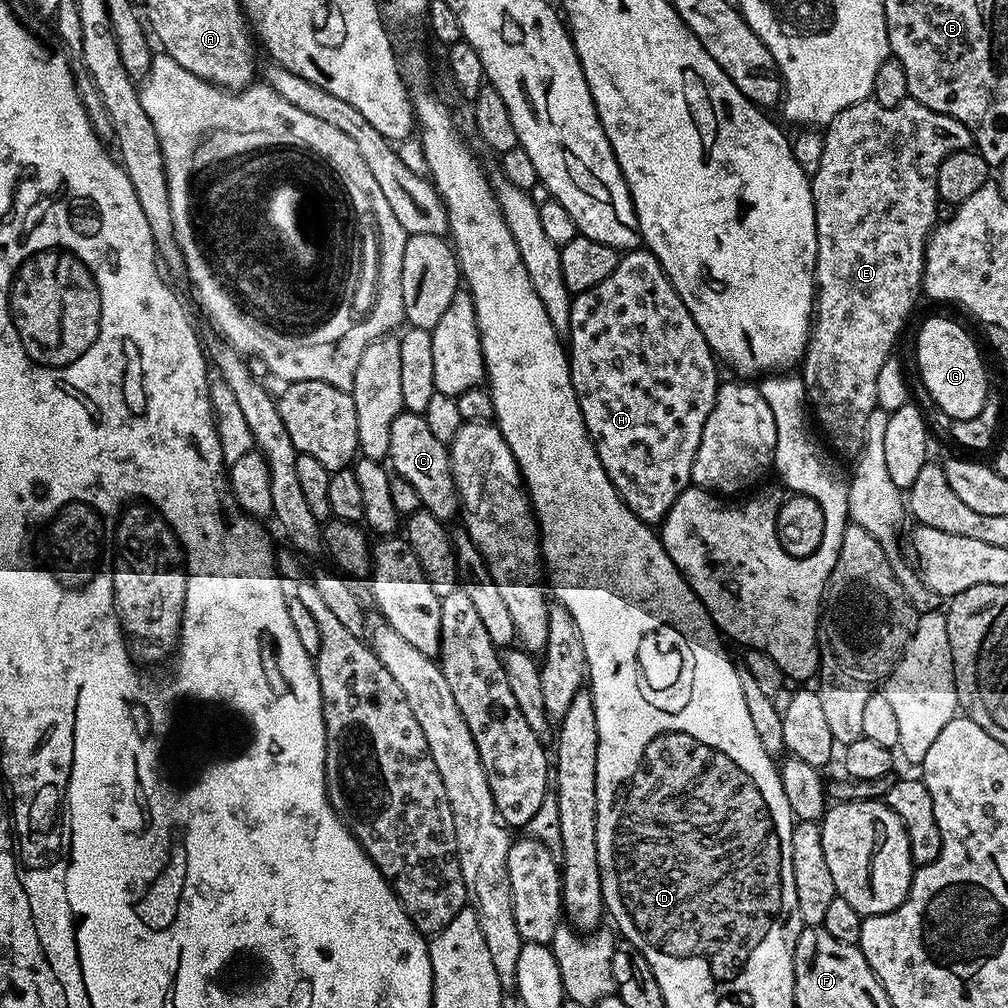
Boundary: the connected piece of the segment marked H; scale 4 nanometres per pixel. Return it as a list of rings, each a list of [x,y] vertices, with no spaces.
[[[617,270],[598,286],[573,295],[570,306],[570,326],[566,333],[568,369],[574,386],[574,394],[578,398],[578,406],[582,410],[588,437],[592,439],[592,445],[598,454],[598,462],[602,462],[602,470],[606,470],[610,482],[616,487],[616,492],[626,507],[645,524],[656,526],[663,521],[670,506],[674,506],[678,494],[682,494],[692,484],[694,454],[698,454],[704,427],[714,410],[716,390],[720,387],[722,380],[721,377],[716,377],[717,357],[706,342],[702,330],[698,330],[698,322],[694,322],[690,310],[686,310],[682,298],[674,290],[672,283],[668,281],[667,274],[659,270],[653,270],[653,272],[624,271]]]

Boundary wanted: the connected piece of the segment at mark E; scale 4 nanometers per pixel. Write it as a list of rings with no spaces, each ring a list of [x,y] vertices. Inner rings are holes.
[[[866,99],[857,104],[851,104],[846,106],[846,110],[842,110],[838,113],[833,120],[823,129],[822,135],[824,137],[824,145],[822,146],[822,162],[818,162],[818,170],[811,176],[812,181],[812,197],[814,198],[814,222],[816,223],[816,237],[818,238],[818,250],[816,251],[816,303],[814,305],[814,319],[812,322],[812,331],[808,338],[808,347],[804,349],[804,359],[802,361],[802,375],[804,377],[804,389],[808,395],[808,402],[810,405],[811,415],[814,417],[815,423],[818,425],[819,431],[822,433],[823,439],[830,445],[833,453],[841,452],[844,456],[849,458],[855,458],[860,455],[864,450],[864,443],[866,442],[866,422],[870,422],[870,414],[876,409],[877,393],[877,377],[878,370],[881,369],[882,364],[886,362],[888,357],[893,355],[894,350],[892,347],[896,344],[896,339],[900,336],[900,331],[904,328],[904,323],[908,320],[908,315],[912,312],[912,307],[916,304],[916,299],[921,299],[922,285],[924,282],[924,245],[925,241],[922,239],[922,232],[920,236],[920,200],[931,201],[936,196],[936,179],[938,178],[938,166],[942,166],[942,162],[950,154],[960,152],[963,148],[972,148],[972,135],[970,130],[966,130],[966,126],[962,126],[962,122],[958,122],[954,118],[950,118],[946,114],[941,112],[935,112],[930,110],[926,106],[922,106],[922,102],[918,102],[914,99],[903,100],[898,102],[898,106],[882,106],[877,100]]]

